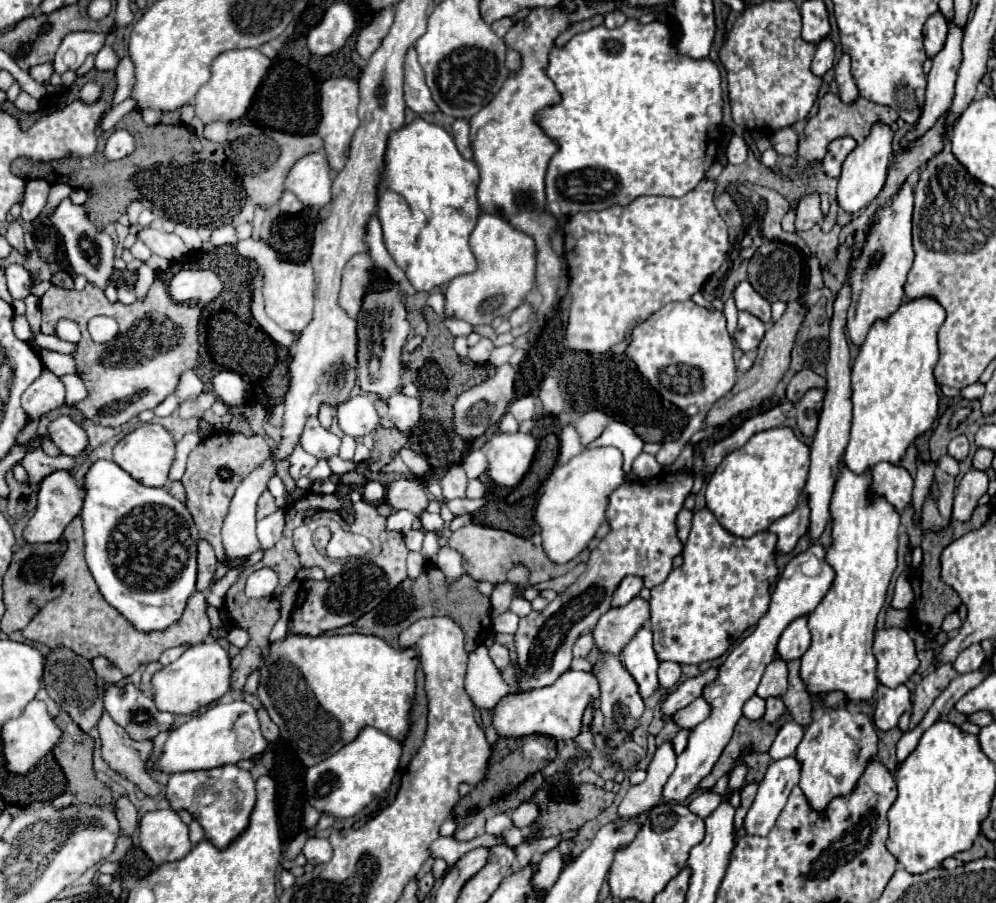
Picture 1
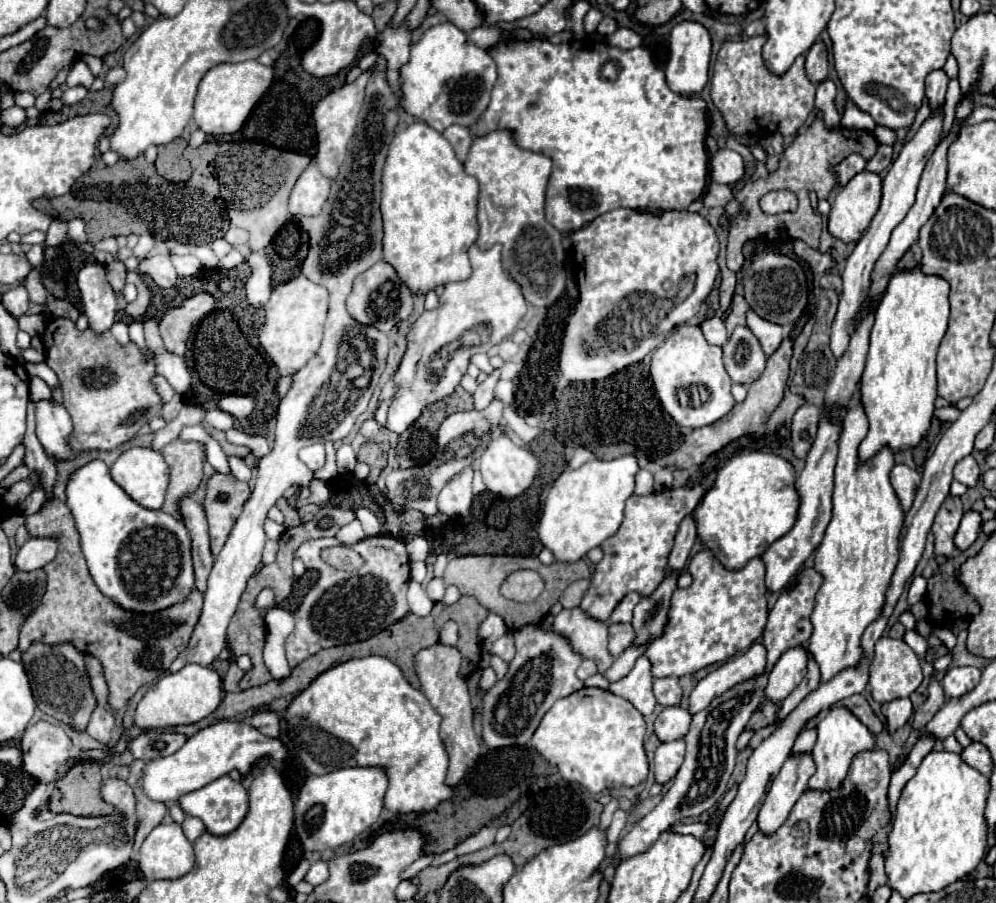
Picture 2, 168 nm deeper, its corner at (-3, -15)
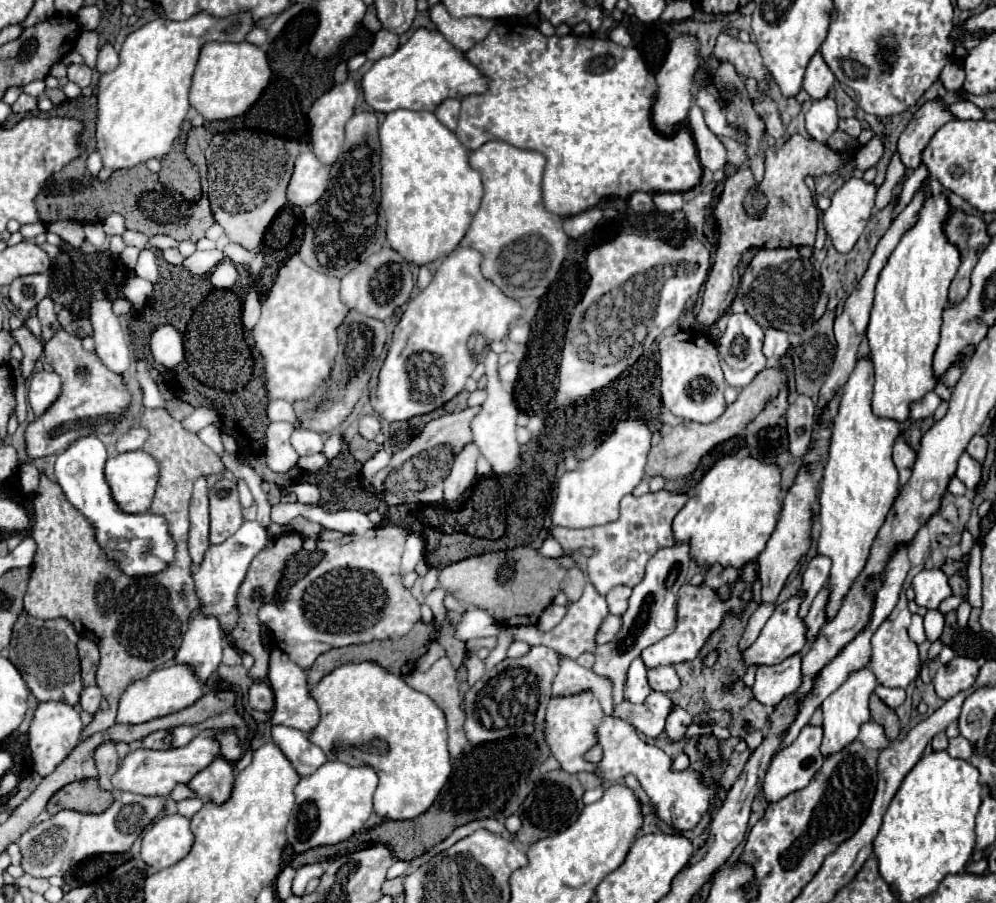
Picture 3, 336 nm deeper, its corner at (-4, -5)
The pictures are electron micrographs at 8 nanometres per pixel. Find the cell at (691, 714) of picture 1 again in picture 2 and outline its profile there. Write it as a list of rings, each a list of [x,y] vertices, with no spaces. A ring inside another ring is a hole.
[[[665,707],[655,719],[655,735],[659,737],[659,741],[675,741],[687,735],[689,725],[689,711],[681,707]]]

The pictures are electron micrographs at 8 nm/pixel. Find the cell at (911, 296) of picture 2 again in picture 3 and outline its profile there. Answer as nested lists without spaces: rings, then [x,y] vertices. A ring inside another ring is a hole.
[[[944,195],[928,197],[920,211],[918,223],[900,239],[898,247],[890,255],[890,261],[882,269],[878,285],[876,285],[874,309],[870,315],[870,325],[868,325],[866,335],[870,343],[870,361],[876,373],[872,411],[874,415],[882,419],[896,419],[898,423],[904,423],[906,419],[910,419],[910,407],[922,401],[922,397],[934,391],[936,387],[932,359],[934,359],[934,351],[940,339],[942,313],[948,305],[948,287],[960,267],[958,249],[950,245],[942,233],[942,221],[946,221],[948,213],[950,213],[950,205]]]

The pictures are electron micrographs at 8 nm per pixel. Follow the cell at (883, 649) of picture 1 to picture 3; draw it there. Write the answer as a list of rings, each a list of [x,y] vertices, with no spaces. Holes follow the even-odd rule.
[[[884,621],[872,635],[870,671],[880,685],[906,689],[920,671],[918,645],[906,631],[894,631],[892,621]]]

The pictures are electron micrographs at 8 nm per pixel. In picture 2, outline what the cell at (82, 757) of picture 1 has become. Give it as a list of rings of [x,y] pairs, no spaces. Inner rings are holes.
[[[83,761],[71,767],[57,783],[49,797],[49,811],[71,813],[83,817],[111,815],[115,809],[101,799],[101,767]]]

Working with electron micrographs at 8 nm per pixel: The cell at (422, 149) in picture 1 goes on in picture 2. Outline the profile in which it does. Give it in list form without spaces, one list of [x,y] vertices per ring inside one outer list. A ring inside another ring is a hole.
[[[415,121],[409,127],[395,131],[389,145],[387,161],[383,167],[383,191],[381,191],[381,215],[383,215],[383,259],[395,267],[397,275],[413,293],[427,293],[437,285],[451,281],[463,281],[471,275],[467,249],[475,243],[477,225],[477,195],[479,183],[463,171],[463,163],[455,157],[449,141],[433,131],[423,121]]]

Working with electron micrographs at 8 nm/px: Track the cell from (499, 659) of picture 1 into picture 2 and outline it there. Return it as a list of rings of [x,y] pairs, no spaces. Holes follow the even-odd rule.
[[[489,667],[489,669],[483,669],[481,671],[481,679],[479,679],[479,689],[481,691],[487,691],[487,689],[491,689],[493,685],[497,683],[497,677],[495,677],[495,671]]]

